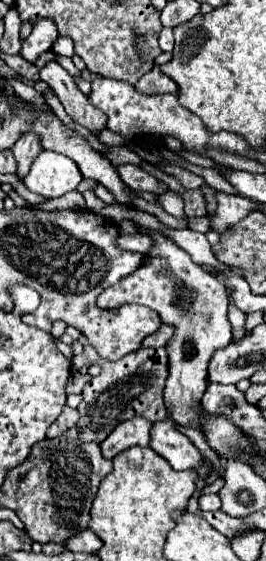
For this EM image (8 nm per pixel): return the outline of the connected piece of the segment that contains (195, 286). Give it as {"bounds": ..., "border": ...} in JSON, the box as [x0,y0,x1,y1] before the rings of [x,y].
{"bounds":[97,223,233,427],"border":[[[135,223],[135,227],[139,233],[153,235],[153,239],[157,239],[157,245],[153,245],[153,251],[145,255],[145,263],[137,271],[133,271],[133,275],[127,275],[125,279],[121,279],[121,283],[107,287],[97,297],[97,307],[113,309],[123,303],[145,305],[157,311],[163,325],[171,325],[175,329],[173,337],[165,345],[169,347],[169,379],[165,385],[165,405],[169,417],[177,423],[199,427],[197,407],[201,405],[201,397],[207,389],[209,357],[213,355],[213,351],[229,345],[233,339],[231,323],[227,319],[227,289],[215,275],[193,263],[191,257],[161,231],[147,231],[139,223]]]}

